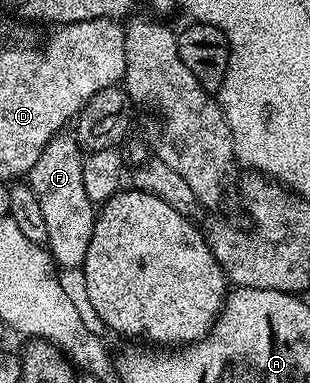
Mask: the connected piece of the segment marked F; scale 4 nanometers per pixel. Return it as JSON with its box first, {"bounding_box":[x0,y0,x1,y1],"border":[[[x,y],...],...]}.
{"bounding_box":[27,133,95,268],"border":[[[58,133],[51,142],[45,146],[43,153],[39,153],[39,161],[30,169],[27,184],[38,199],[40,212],[44,216],[47,227],[45,243],[47,250],[58,268],[80,268],[87,257],[87,245],[91,245],[91,233],[95,218],[95,204],[87,197],[83,190],[83,148],[72,134]]]}

